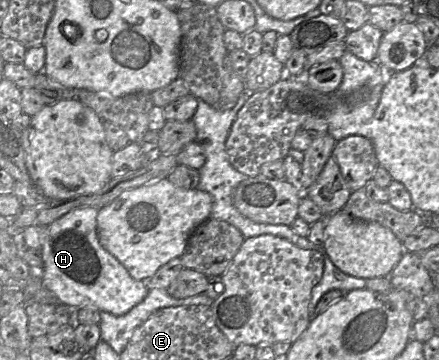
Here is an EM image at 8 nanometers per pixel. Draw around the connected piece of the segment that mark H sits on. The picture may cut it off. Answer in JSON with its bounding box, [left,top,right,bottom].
[41,207,148,316]

